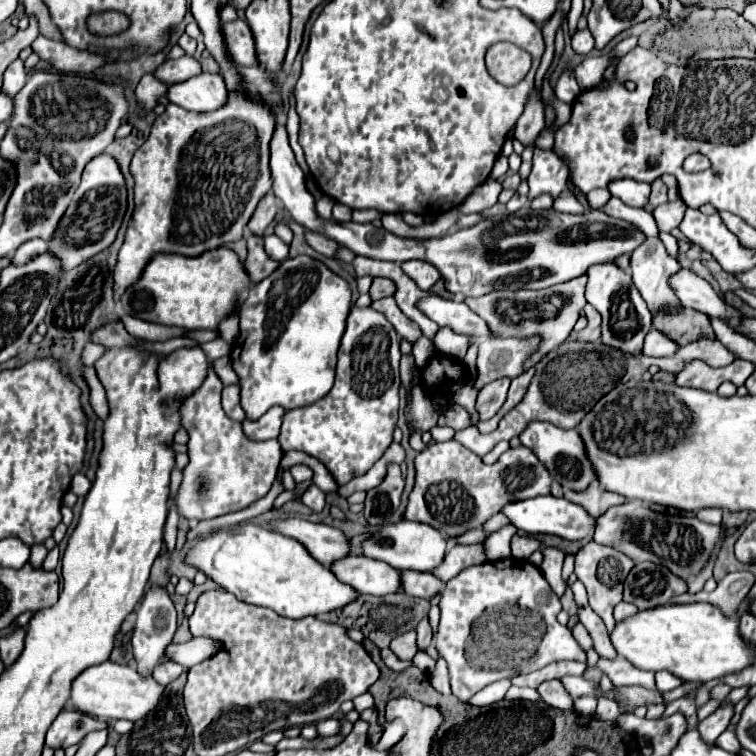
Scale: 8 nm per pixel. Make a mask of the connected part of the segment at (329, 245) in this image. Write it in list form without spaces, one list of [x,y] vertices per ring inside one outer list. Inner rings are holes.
[[[304,232],[304,236],[306,236],[306,242],[316,250],[316,252],[320,252],[320,254],[324,254],[324,256],[334,256],[334,252],[338,250],[338,242],[334,242],[334,240],[330,240],[330,238],[326,238],[326,236],[322,236],[322,234],[316,234],[316,232]]]

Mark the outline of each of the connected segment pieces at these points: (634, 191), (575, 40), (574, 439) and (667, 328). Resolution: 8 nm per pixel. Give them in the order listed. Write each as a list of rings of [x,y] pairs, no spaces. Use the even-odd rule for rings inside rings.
[[[630,178],[610,182],[608,190],[612,196],[620,198],[624,204],[634,206],[634,208],[644,208],[644,204],[648,202],[648,196],[650,196],[650,184],[636,182]]]
[[[588,28],[574,32],[574,36],[572,36],[572,48],[574,48],[574,52],[584,54],[584,56],[594,48],[594,38],[592,38],[592,34],[590,34]]]
[[[530,422],[530,426],[526,426],[526,430],[522,430],[518,440],[538,456],[538,460],[548,468],[550,476],[562,484],[562,488],[586,490],[588,484],[592,480],[596,480],[596,474],[584,454],[584,444],[582,444],[582,438],[576,428],[564,430],[550,422]]]
[[[682,308],[678,310],[678,314],[658,314],[652,320],[656,330],[664,332],[680,346],[698,338],[714,338],[710,320],[706,318],[706,314],[698,314],[698,310]]]

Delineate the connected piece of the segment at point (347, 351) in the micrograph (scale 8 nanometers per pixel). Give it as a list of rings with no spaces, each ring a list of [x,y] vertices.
[[[354,306],[350,310],[348,326],[342,336],[334,386],[324,398],[320,398],[308,406],[288,410],[284,414],[282,432],[278,436],[282,450],[284,452],[300,450],[300,452],[306,452],[308,456],[320,460],[328,468],[328,472],[334,476],[338,486],[350,482],[356,476],[366,474],[366,470],[370,470],[374,466],[374,462],[378,462],[378,458],[382,458],[386,448],[392,444],[392,432],[396,428],[398,400],[400,400],[398,398],[400,356],[402,356],[400,340],[398,340],[394,326],[390,326],[390,322],[386,318],[382,318],[382,314],[378,314],[376,310]]]

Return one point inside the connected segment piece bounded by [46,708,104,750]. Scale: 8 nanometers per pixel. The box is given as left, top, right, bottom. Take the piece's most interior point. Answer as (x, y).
(70, 726)

